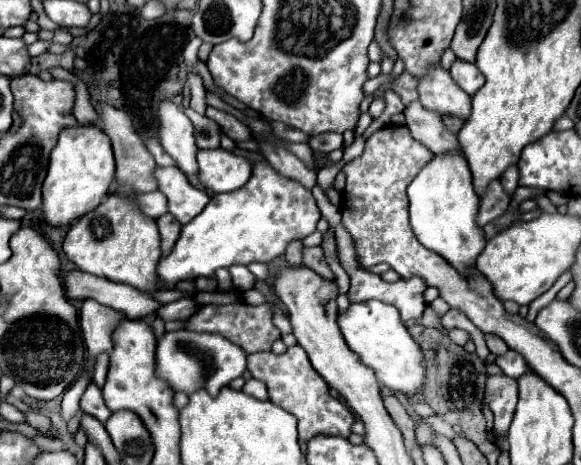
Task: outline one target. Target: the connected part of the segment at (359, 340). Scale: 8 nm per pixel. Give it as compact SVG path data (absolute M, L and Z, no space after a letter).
M380 300L350 304L348 310L338 314L338 326L350 350L360 358L362 364L374 370L380 384L384 384L392 392L404 392L404 394L420 390L420 384L424 380L420 346L412 340L410 332L402 324L400 314L396 312L394 306L388 306Z

